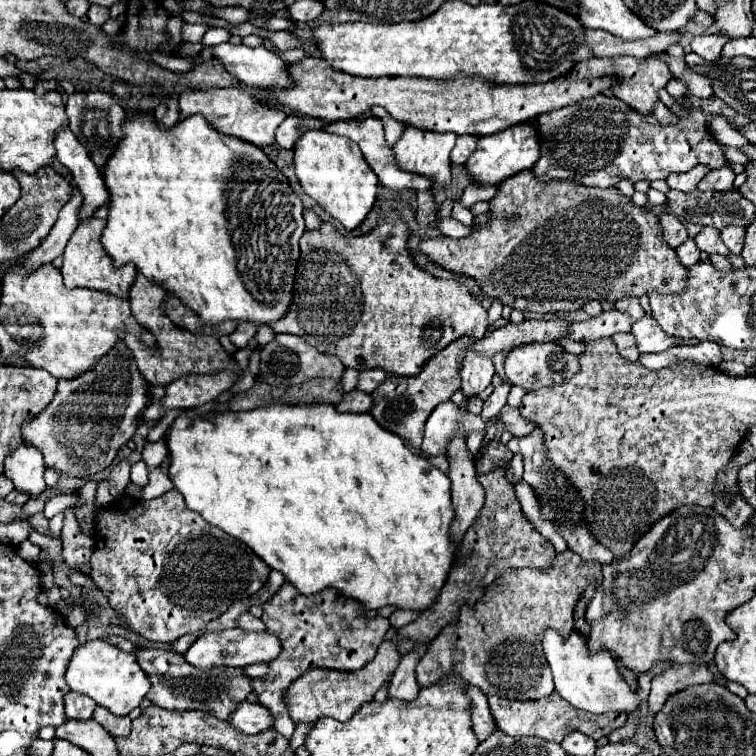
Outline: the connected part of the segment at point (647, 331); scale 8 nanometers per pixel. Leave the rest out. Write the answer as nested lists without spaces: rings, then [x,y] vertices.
[[[645,314],[643,320],[635,322],[631,328],[631,334],[635,336],[637,348],[641,354],[663,352],[677,344],[675,338],[663,334],[663,330],[659,330],[659,326],[655,326],[655,318],[651,318],[651,314]]]

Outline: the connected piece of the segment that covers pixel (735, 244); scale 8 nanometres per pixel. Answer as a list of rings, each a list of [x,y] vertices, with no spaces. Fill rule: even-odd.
[[[729,226],[727,230],[721,230],[721,238],[725,246],[729,248],[731,254],[737,254],[737,256],[743,250],[743,236],[745,236],[745,228],[739,228],[739,226]]]

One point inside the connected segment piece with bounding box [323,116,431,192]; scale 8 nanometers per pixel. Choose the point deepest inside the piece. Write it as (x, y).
(368, 134)

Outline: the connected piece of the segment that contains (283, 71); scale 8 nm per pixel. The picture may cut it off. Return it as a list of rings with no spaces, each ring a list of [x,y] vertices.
[[[217,44],[211,46],[213,58],[239,82],[249,88],[269,88],[269,86],[291,86],[287,78],[287,62],[269,52],[267,48],[249,48],[245,44]]]

